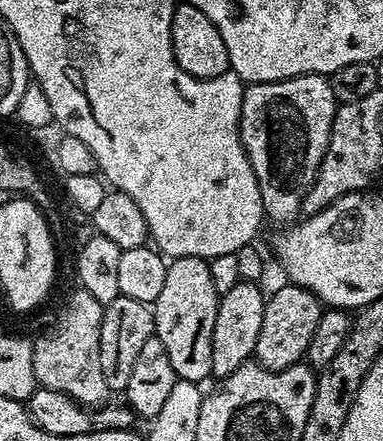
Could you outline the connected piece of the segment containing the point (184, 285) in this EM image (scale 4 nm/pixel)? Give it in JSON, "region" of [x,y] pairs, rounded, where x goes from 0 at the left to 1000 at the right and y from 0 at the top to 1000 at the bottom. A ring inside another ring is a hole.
{"region":[[[467,583],[436,603],[436,630],[426,637],[426,658],[415,664],[399,698],[399,746],[426,773],[426,791],[436,791],[436,810],[446,810],[446,837],[457,837],[465,859],[486,859],[501,868],[533,871],[535,857],[556,850],[551,837],[551,782],[561,755],[561,710],[569,683],[561,637],[551,637],[551,610],[538,590],[520,583]]]}

